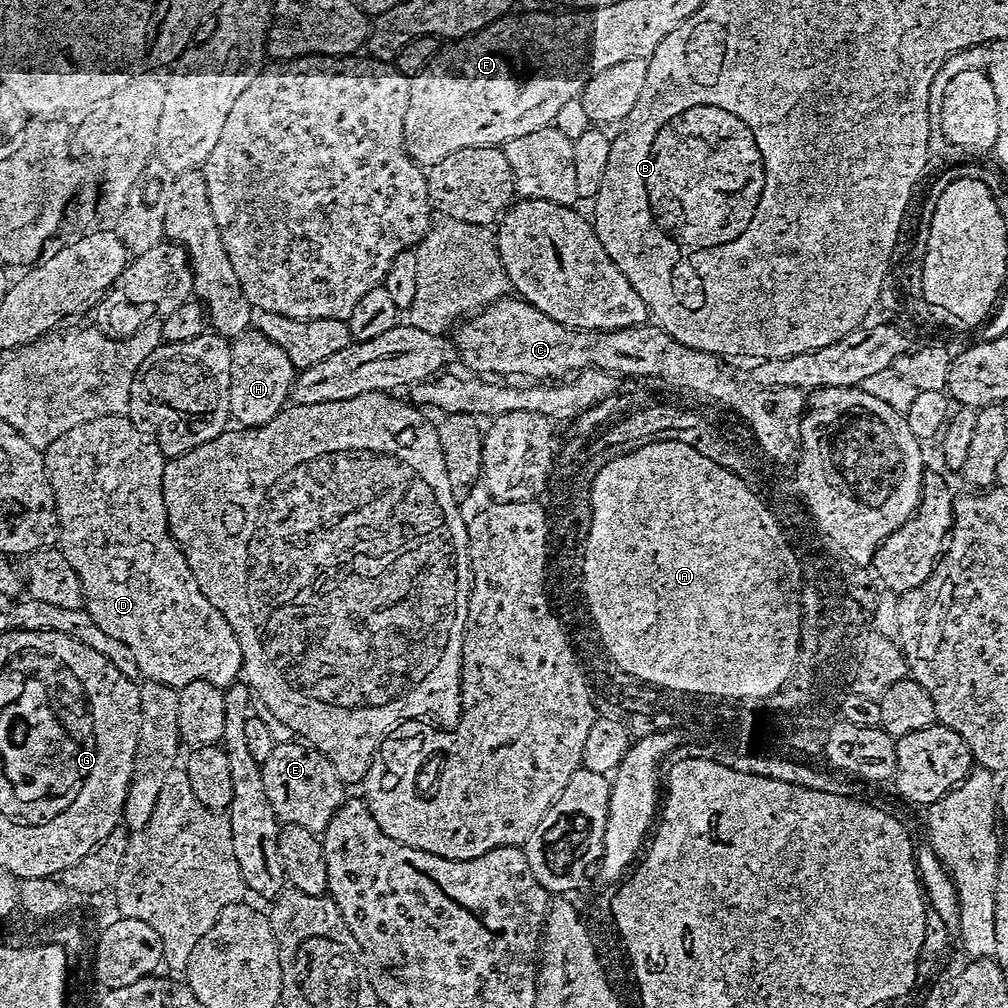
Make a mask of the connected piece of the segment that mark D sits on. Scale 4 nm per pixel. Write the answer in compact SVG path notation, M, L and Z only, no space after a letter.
M127 415L108 416L94 418L93 421L71 427L60 438L50 442L48 448L43 449L43 454L50 486L54 490L54 498L56 499L56 513L60 519L58 547L66 558L66 562L70 562L70 566L74 566L74 572L78 574L78 578L82 582L86 610L94 618L94 622L98 622L98 626L102 626L102 630L106 630L106 634L111 634L113 638L118 638L118 642L126 642L126 646L130 646L131 652L134 653L134 659L138 662L140 676L144 680L162 682L177 690L186 687L190 682L198 682L199 680L205 680L222 689L237 683L241 679L244 667L244 655L240 649L238 638L234 634L230 622L226 622L226 618L210 602L210 598L206 598L206 594L202 594L192 573L192 567L188 565L188 558L184 554L183 547L176 543L176 539L172 537L172 532L168 528L168 511L162 490L166 457L163 450L156 445L156 441L143 436Z

